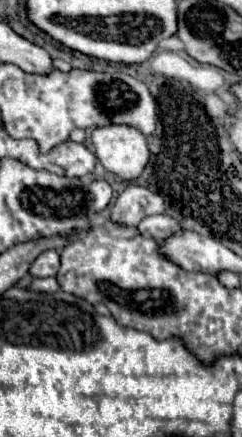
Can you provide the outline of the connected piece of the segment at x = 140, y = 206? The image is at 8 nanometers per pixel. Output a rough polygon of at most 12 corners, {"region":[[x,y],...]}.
{"region":[[127,186],[111,220],[137,226],[163,214],[163,198],[143,186]]}

